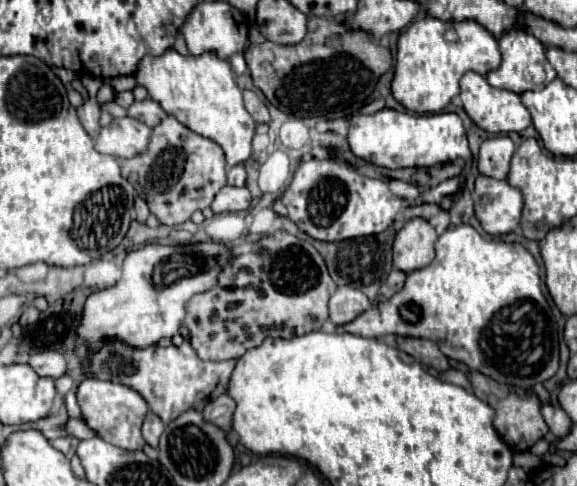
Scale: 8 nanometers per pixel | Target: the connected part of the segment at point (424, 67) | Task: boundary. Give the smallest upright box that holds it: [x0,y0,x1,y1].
[392,17,500,113]

